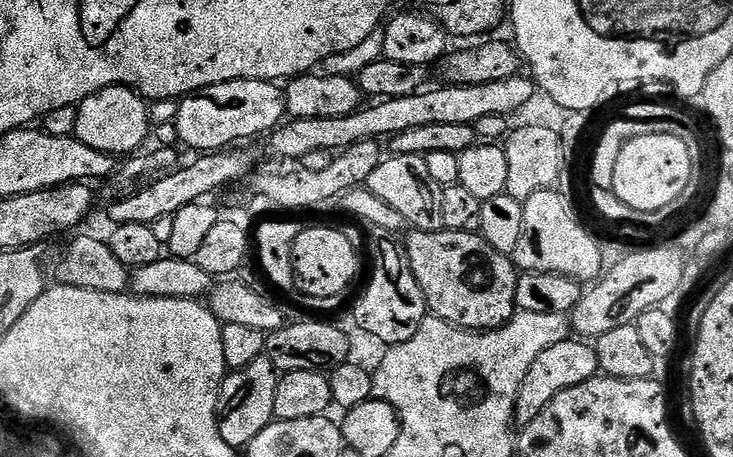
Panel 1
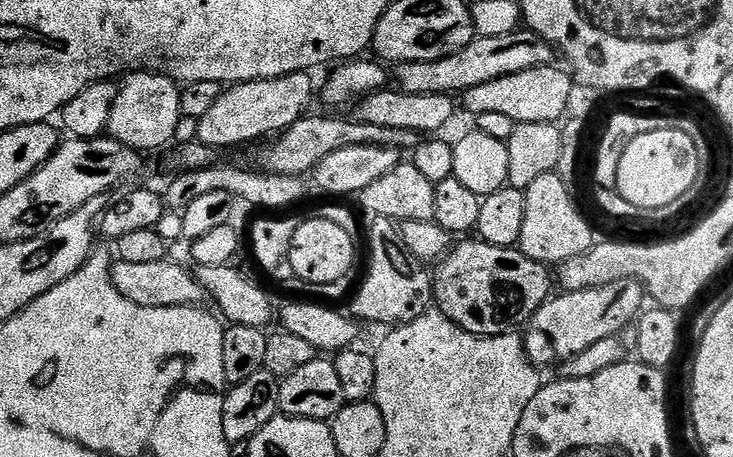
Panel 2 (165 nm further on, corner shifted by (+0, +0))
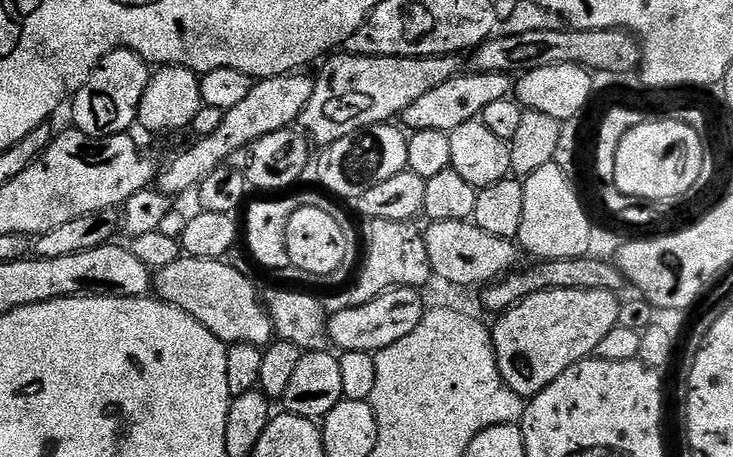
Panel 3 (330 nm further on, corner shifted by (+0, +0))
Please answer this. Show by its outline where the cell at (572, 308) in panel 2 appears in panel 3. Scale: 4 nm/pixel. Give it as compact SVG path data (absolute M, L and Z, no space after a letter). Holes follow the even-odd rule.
M547 288L545 292L530 294L521 304L509 308L499 317L495 325L491 325L492 345L496 351L498 370L510 386L521 398L537 396L558 374L570 370L580 360L589 359L595 353L598 342L610 334L620 323L620 306L622 300L617 293L610 290L558 290Z

